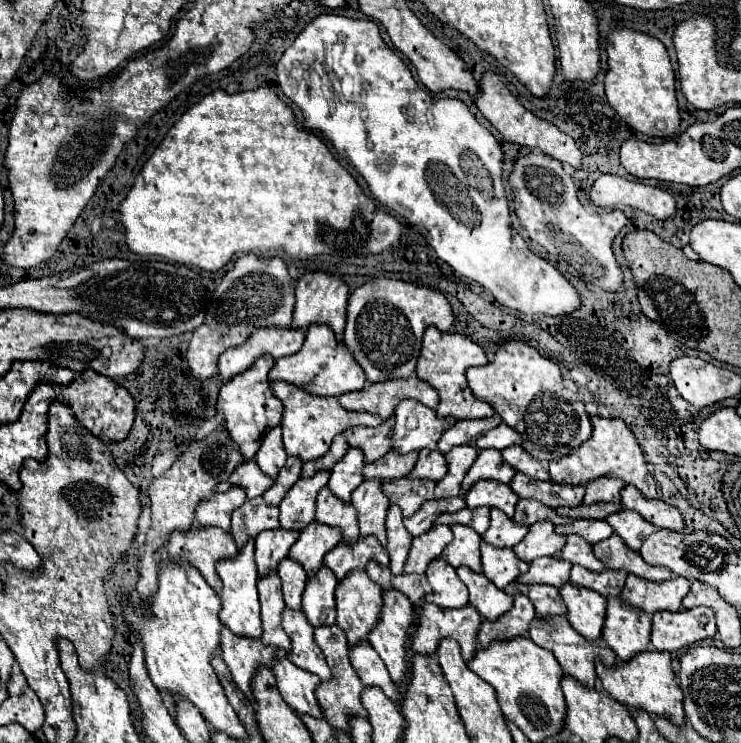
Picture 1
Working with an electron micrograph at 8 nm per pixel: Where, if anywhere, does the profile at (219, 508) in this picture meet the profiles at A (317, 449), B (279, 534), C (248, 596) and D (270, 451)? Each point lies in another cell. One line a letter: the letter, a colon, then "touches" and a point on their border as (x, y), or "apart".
A: apart
B: apart
C: apart
D: apart

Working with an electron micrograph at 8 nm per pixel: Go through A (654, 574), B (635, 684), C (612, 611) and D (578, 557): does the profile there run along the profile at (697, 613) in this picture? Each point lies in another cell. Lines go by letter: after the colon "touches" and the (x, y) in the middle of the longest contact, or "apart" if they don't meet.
A: apart
B: touches (663, 650)
C: touches (650, 632)
D: apart

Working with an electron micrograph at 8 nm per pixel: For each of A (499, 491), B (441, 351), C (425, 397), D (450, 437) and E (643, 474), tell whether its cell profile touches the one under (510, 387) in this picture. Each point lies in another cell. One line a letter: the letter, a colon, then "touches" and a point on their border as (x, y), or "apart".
A: apart
B: touches (471, 389)
C: apart
D: touches (499, 415)
E: touches (577, 445)

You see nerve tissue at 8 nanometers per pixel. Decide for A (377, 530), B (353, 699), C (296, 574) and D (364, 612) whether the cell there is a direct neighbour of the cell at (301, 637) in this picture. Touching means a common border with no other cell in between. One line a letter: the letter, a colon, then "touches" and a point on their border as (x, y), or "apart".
A: apart
B: touches (323, 656)
C: touches (293, 608)
D: apart

